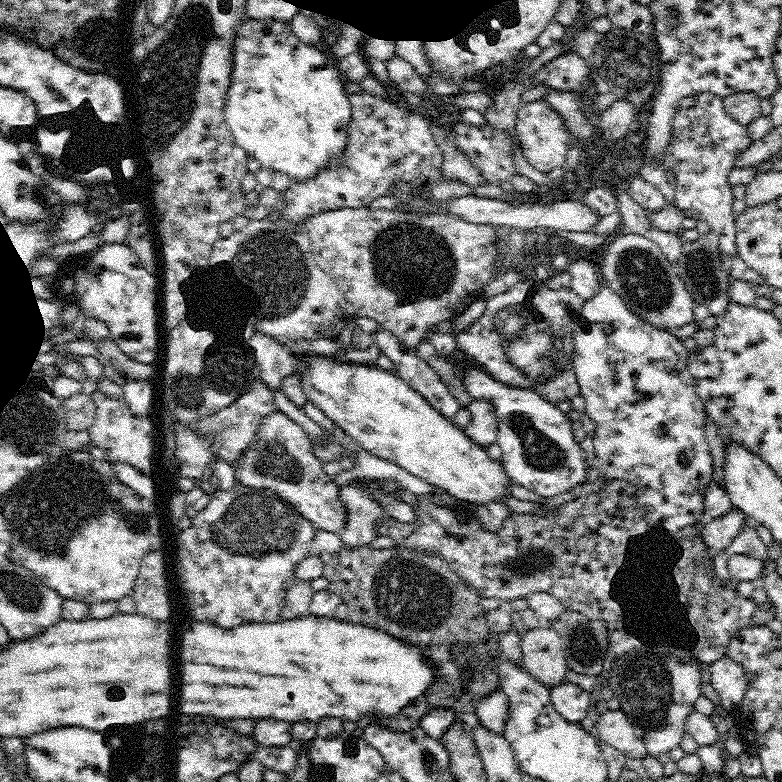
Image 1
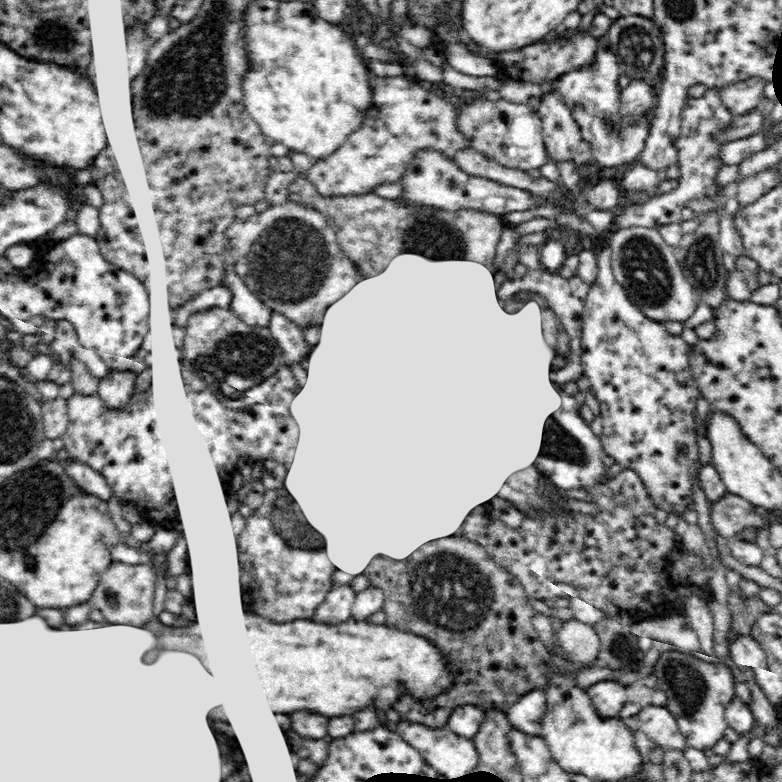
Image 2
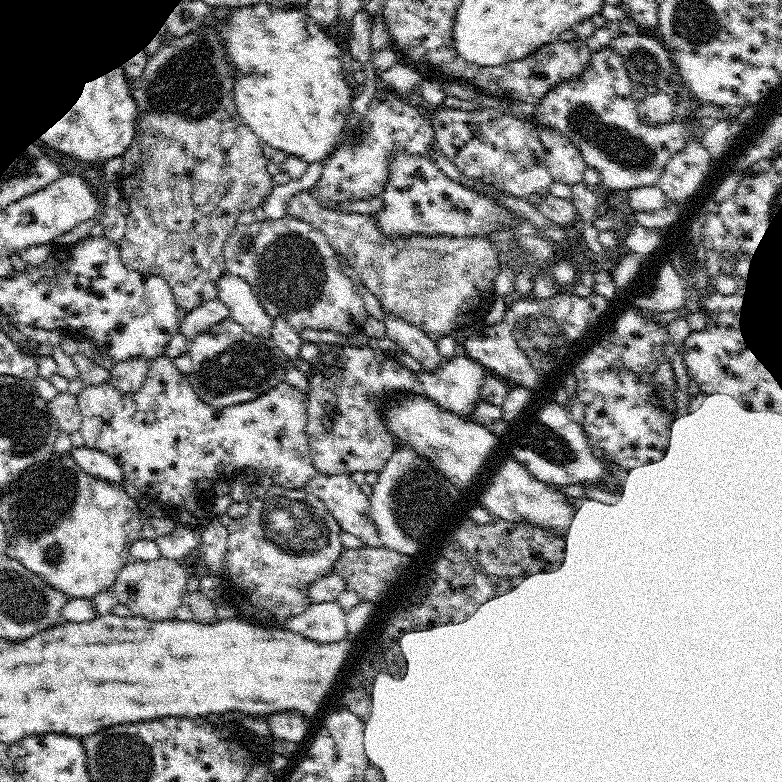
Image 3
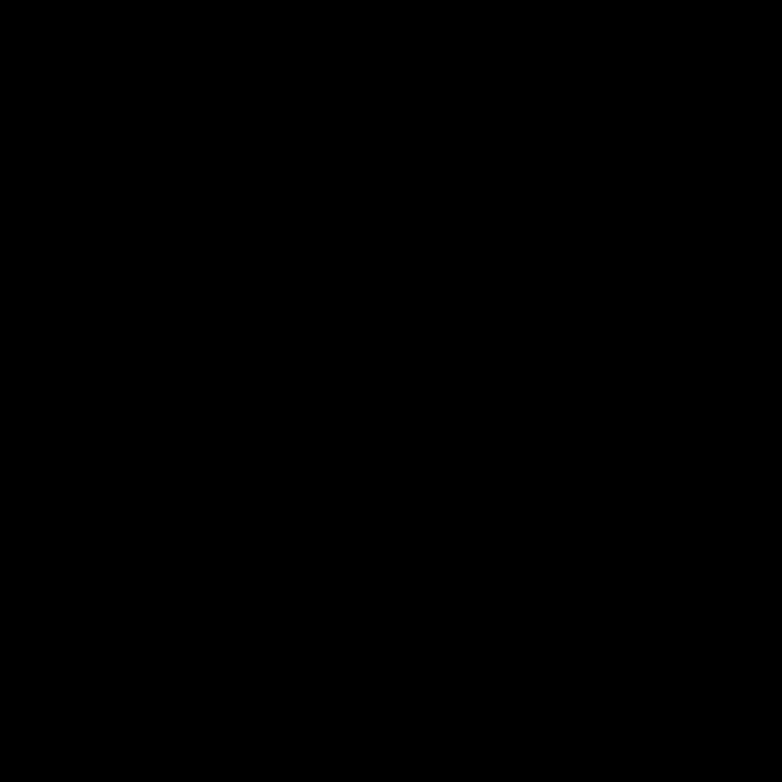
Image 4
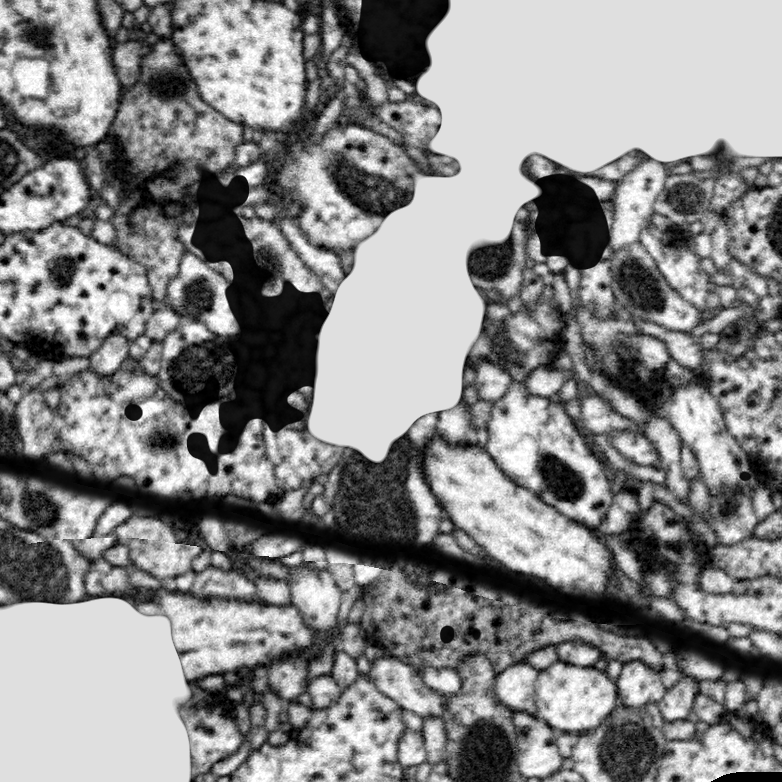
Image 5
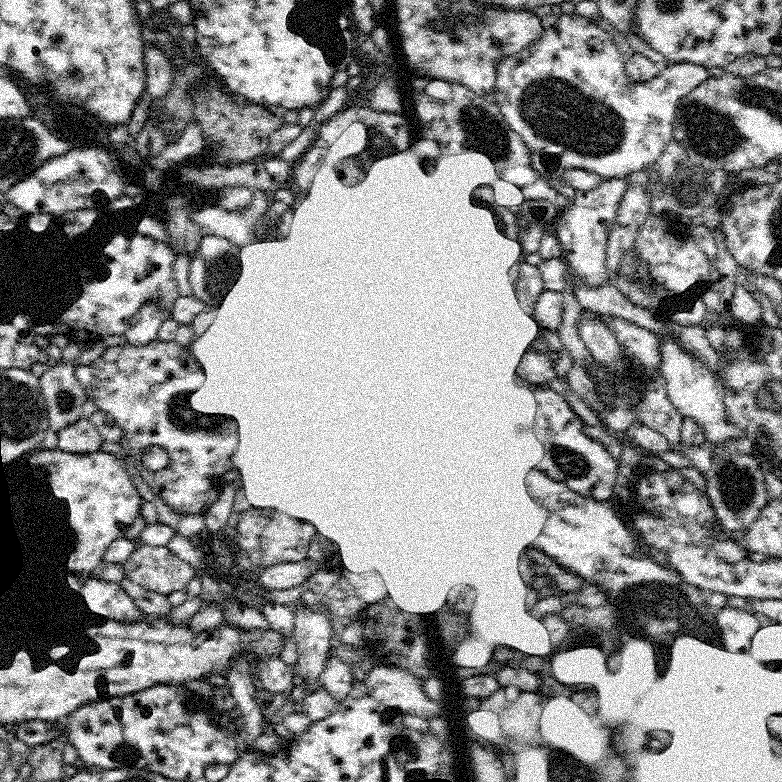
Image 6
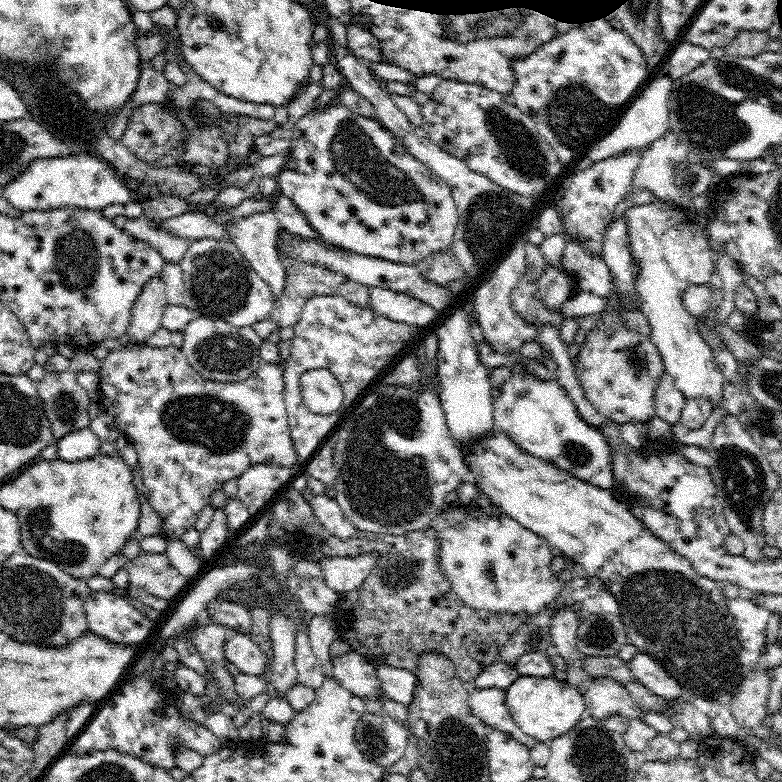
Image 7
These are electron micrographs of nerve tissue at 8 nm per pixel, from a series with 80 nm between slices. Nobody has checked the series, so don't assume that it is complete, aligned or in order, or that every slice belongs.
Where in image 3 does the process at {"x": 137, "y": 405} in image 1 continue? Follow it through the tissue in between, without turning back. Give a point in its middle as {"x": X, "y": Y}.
{"x": 130, "y": 378}

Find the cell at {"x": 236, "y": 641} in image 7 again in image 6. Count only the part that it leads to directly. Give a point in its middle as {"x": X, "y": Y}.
{"x": 277, "y": 676}

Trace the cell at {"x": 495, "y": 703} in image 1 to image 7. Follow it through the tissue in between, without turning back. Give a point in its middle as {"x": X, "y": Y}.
{"x": 488, "y": 704}

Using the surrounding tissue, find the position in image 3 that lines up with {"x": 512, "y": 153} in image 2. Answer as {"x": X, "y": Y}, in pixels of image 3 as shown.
{"x": 509, "y": 175}

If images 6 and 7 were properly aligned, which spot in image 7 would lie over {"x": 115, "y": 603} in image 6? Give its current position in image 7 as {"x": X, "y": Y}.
{"x": 117, "y": 615}

